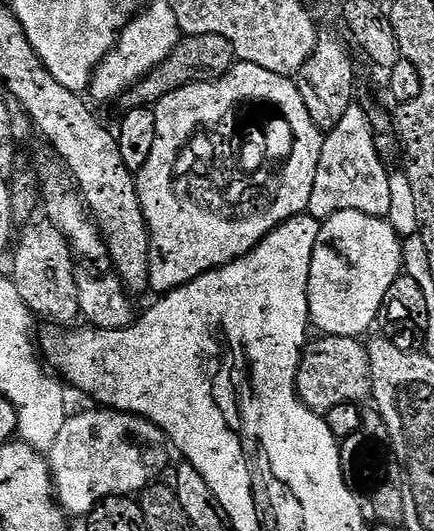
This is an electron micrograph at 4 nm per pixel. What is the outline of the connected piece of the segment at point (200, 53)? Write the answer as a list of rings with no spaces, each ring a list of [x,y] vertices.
[[[197,34],[183,36],[178,46],[171,51],[165,62],[151,71],[143,80],[137,81],[128,92],[123,93],[121,104],[124,109],[146,108],[164,100],[169,94],[190,84],[208,84],[227,75],[237,63],[233,46],[221,34]]]

